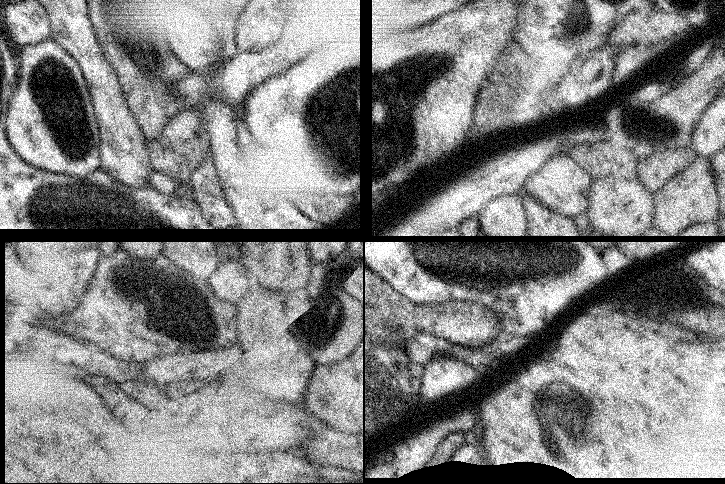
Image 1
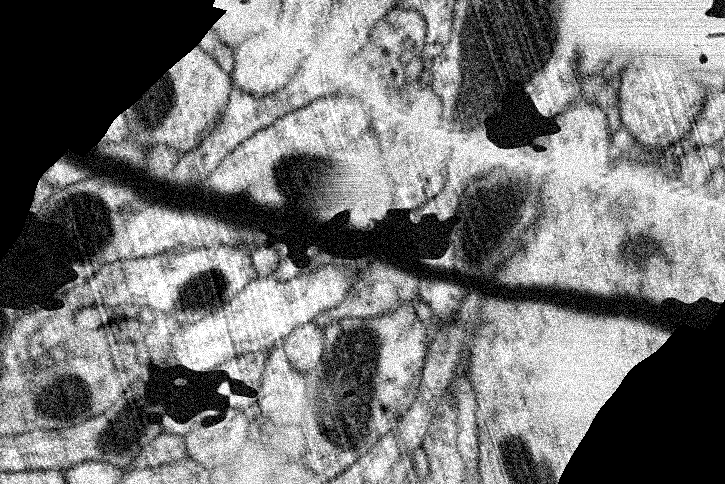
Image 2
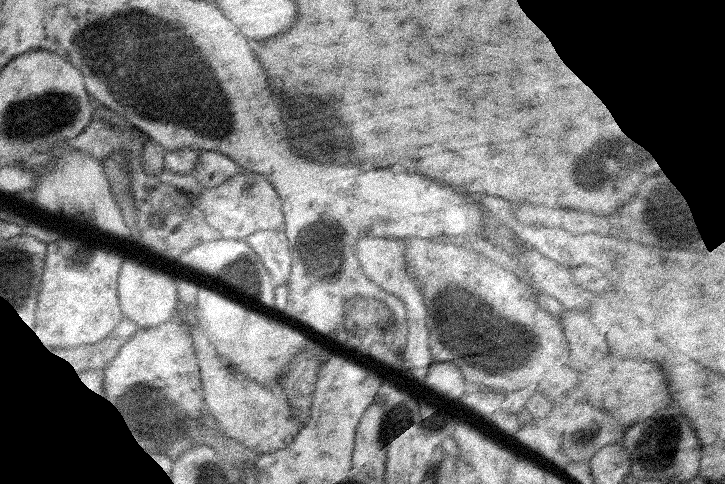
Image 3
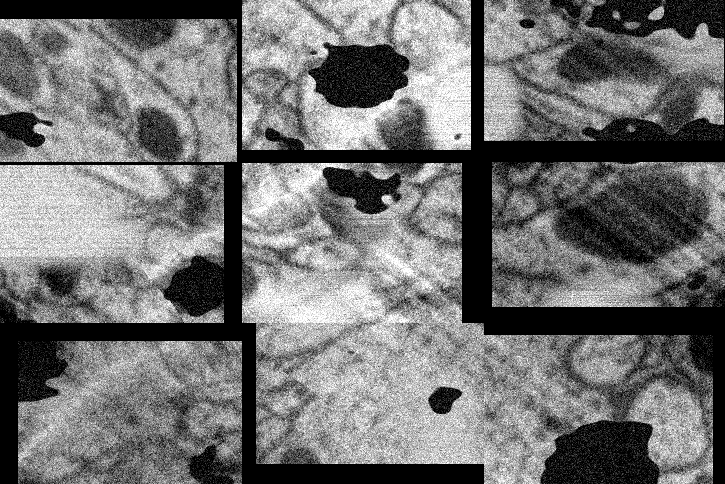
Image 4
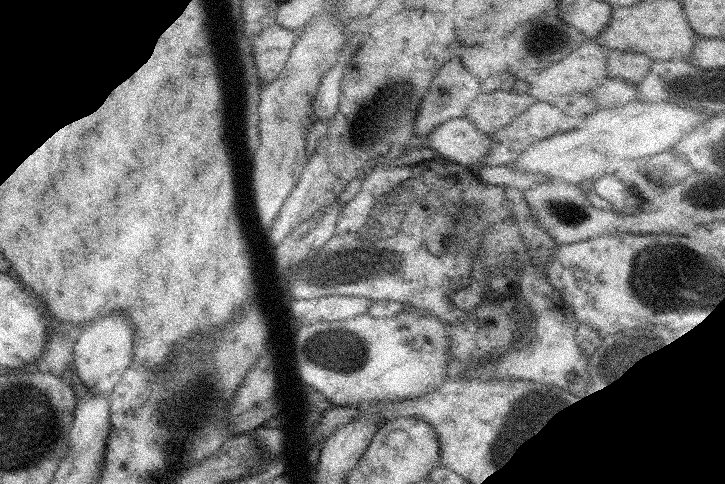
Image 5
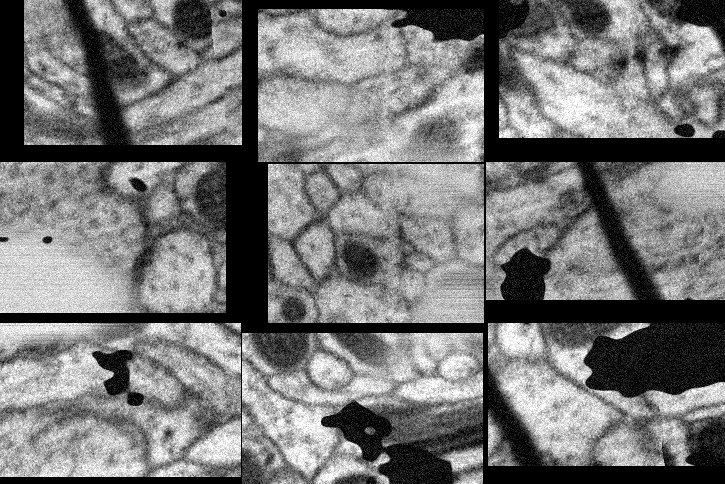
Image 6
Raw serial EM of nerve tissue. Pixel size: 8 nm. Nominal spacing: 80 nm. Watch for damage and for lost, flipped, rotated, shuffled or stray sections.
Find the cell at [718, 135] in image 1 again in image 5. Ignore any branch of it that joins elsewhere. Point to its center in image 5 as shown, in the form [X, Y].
[710, 52]

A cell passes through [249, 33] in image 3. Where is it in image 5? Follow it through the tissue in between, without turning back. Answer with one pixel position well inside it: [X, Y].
[101, 350]

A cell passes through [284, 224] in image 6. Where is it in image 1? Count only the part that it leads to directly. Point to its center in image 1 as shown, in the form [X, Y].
[690, 198]

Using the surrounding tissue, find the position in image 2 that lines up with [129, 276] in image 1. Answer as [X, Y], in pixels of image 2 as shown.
[349, 353]

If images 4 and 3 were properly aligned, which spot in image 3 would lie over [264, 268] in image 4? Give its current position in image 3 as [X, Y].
[421, 290]

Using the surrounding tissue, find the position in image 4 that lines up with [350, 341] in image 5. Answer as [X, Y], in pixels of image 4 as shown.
[395, 131]

